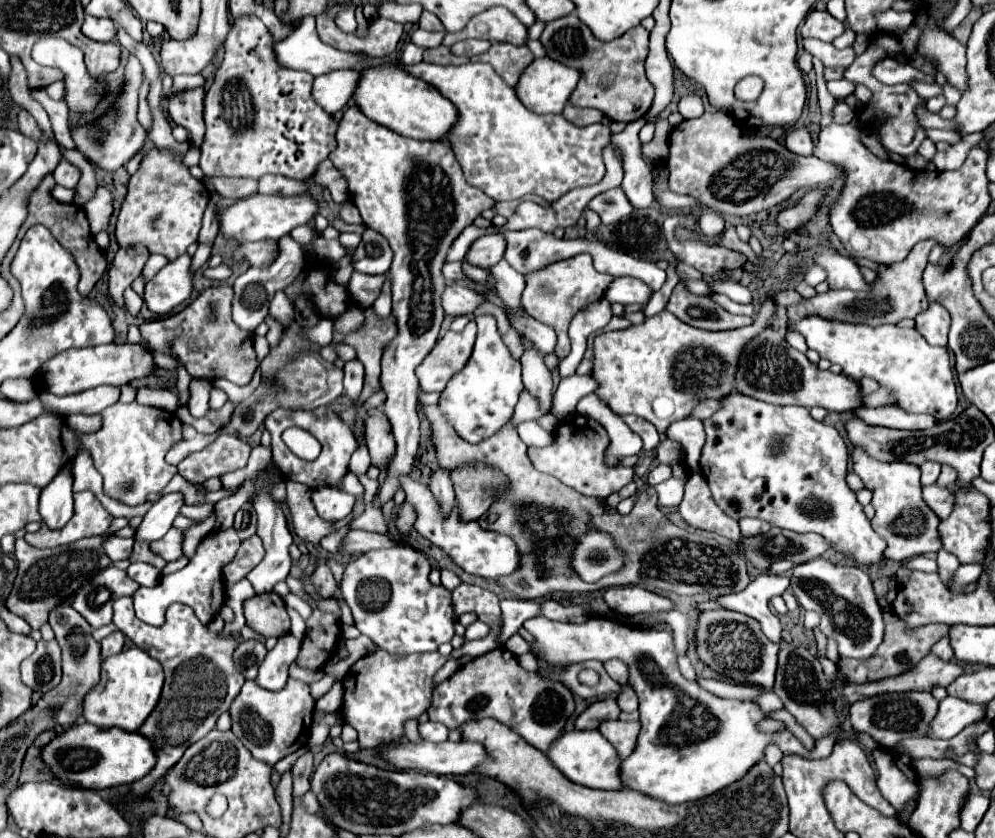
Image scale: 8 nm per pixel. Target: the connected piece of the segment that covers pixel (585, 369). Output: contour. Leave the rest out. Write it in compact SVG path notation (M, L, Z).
M593 339L587 343L587 351L585 351L583 361L577 367L577 373L585 375L585 373L591 373L591 369L593 369Z

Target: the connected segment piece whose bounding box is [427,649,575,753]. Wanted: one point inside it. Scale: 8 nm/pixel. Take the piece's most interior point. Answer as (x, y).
(497, 687)

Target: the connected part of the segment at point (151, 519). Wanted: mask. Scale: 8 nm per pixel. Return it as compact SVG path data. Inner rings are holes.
M169 493L151 505L141 525L135 529L135 541L157 541L161 539L173 525L173 519L179 515L183 505L181 493Z

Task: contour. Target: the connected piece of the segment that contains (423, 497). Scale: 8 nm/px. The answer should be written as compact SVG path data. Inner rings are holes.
M401 475L399 481L403 491L407 493L407 501L413 503L419 513L415 521L415 531L419 531L419 535L429 539L433 545L441 547L459 567L463 567L463 571L487 579L499 579L519 569L519 551L509 535L481 529L477 521L463 521L459 517L457 505L451 509L451 513L443 513L441 503L437 503L437 499L431 495L429 485L417 483L409 475Z

